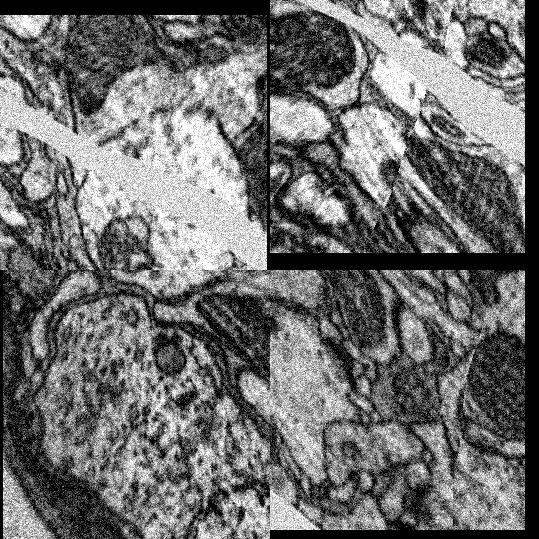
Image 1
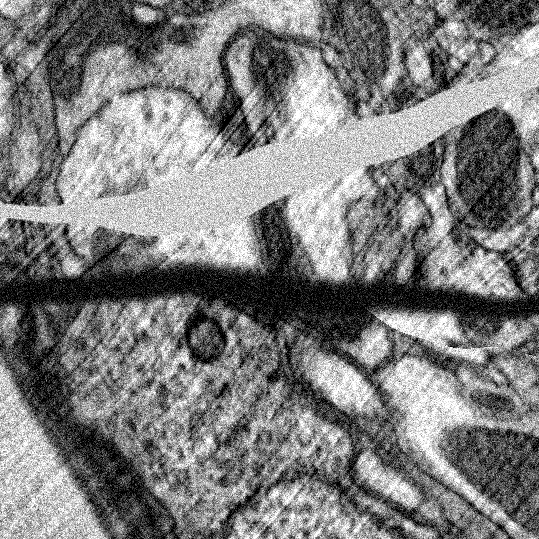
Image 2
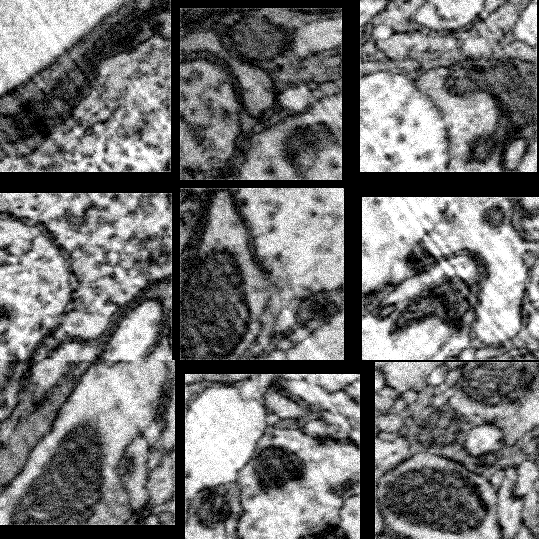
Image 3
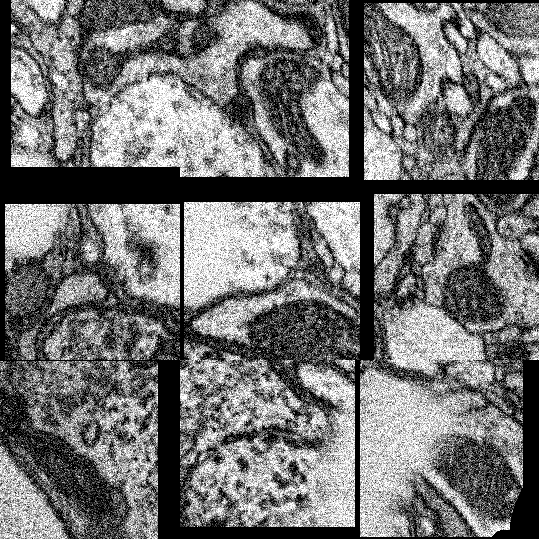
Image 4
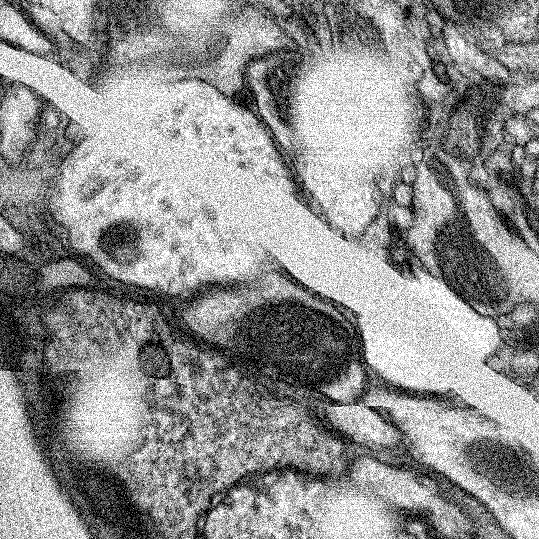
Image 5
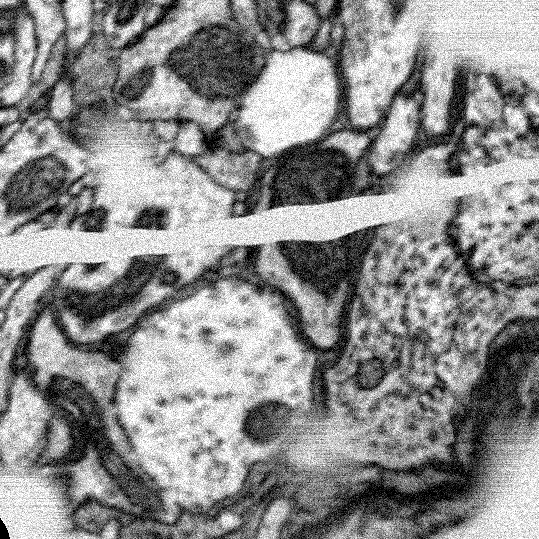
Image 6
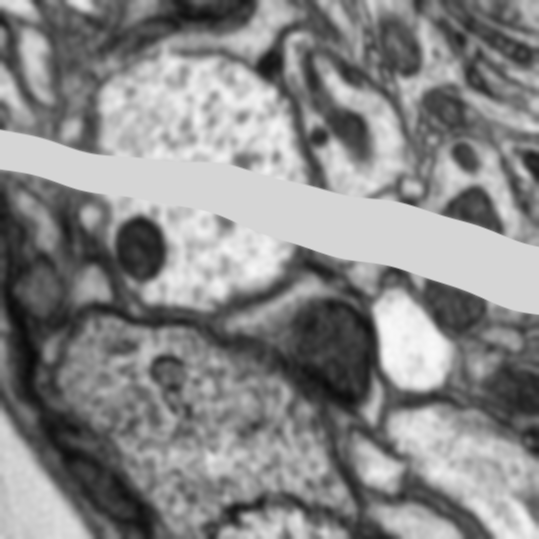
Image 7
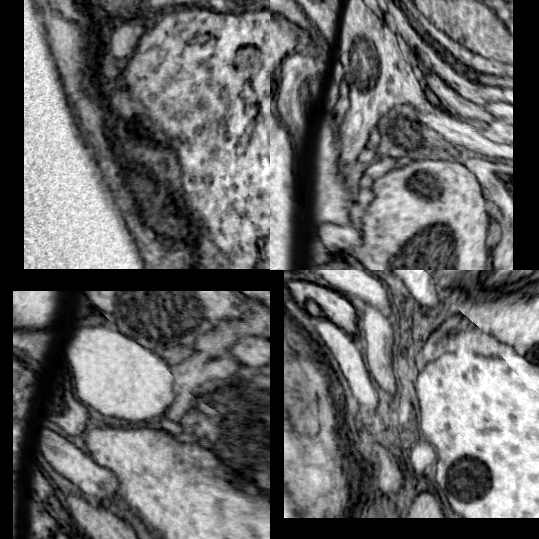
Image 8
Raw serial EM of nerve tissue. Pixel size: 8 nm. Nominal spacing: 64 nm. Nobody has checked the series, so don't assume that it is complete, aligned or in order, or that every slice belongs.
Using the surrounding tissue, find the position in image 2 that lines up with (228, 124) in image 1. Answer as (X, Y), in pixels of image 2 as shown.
(202, 101)

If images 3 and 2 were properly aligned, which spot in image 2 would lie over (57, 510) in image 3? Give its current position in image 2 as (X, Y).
(534, 482)

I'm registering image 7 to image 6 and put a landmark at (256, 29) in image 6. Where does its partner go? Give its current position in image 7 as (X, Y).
(479, 339)

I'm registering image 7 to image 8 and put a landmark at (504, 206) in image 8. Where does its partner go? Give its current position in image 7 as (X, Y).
(522, 176)

